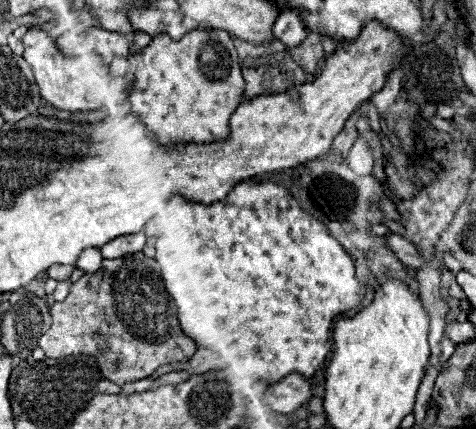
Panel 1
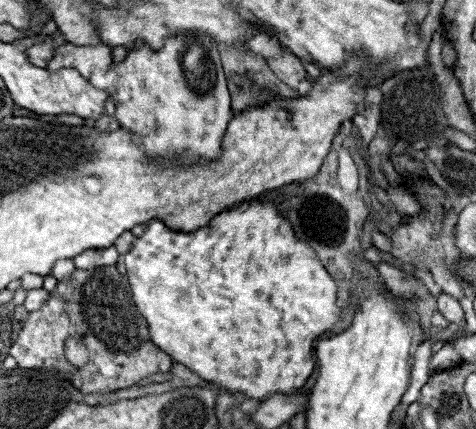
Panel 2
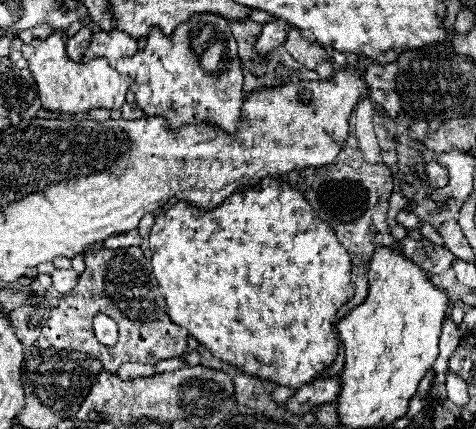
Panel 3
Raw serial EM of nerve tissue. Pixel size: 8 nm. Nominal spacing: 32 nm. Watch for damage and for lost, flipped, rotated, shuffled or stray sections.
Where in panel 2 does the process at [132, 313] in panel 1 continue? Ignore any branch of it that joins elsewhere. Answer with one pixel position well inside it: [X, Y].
[97, 308]

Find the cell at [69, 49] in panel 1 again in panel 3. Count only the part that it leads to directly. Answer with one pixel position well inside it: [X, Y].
[77, 46]

